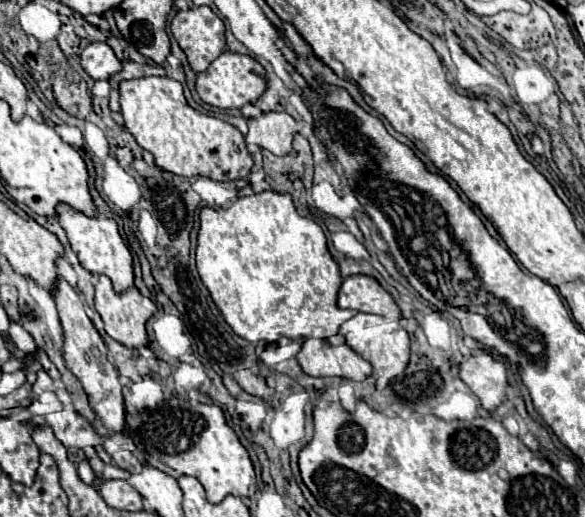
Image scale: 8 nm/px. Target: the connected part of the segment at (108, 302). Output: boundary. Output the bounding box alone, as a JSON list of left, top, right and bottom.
[94,275,156,347]

